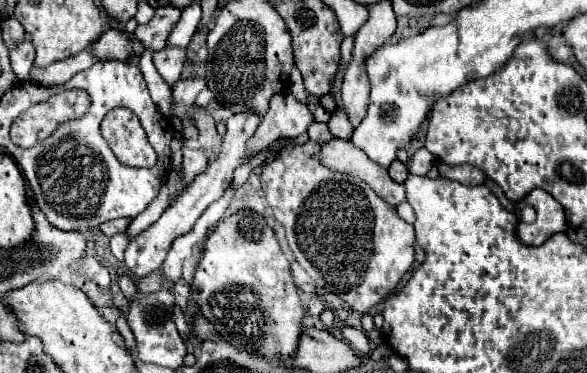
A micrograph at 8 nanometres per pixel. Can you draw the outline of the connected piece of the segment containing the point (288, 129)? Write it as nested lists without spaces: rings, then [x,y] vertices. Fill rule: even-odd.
[[[293,92],[273,94],[269,102],[269,110],[263,116],[255,136],[247,142],[247,154],[255,156],[257,150],[263,150],[277,138],[297,138],[305,134],[313,116],[303,102],[293,98]]]

